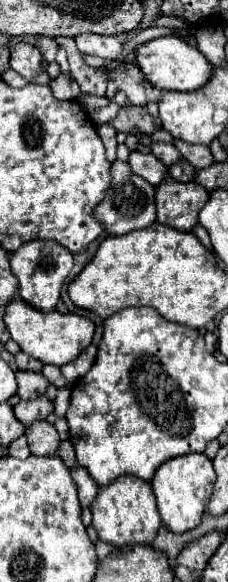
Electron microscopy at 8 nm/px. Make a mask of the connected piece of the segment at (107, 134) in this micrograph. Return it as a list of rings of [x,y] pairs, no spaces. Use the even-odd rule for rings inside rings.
[[[105,123],[105,125],[99,125],[97,127],[97,133],[105,145],[105,151],[107,151],[107,159],[109,161],[115,161],[115,149],[117,149],[117,139],[115,139],[115,129]]]

